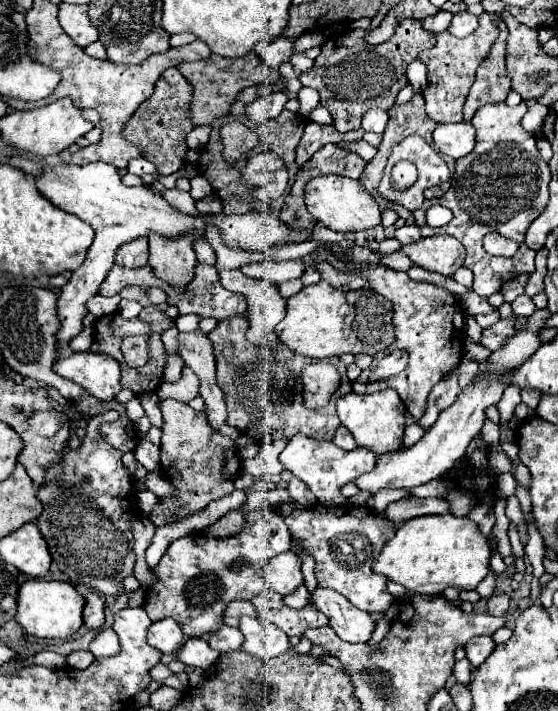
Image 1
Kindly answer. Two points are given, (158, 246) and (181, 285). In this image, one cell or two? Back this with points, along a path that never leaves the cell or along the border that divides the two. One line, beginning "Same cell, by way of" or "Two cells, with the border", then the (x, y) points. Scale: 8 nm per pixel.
Same cell, by way of (171, 265)

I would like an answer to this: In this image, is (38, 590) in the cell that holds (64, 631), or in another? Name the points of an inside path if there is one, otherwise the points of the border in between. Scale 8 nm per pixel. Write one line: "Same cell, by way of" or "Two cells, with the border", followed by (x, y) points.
Same cell, by way of (47, 615)

